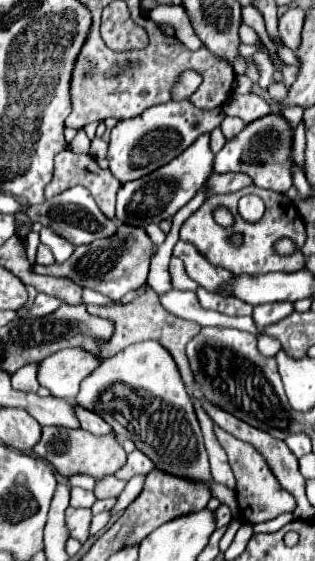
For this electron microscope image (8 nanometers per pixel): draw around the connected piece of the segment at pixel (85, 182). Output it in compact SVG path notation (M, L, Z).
M65 149L55 157L53 180L45 188L45 198L53 198L65 192L67 188L79 184L91 192L91 196L99 204L99 210L103 210L103 214L113 220L115 198L121 182L115 180L115 176L109 170L99 168L99 164L89 154L76 154Z

